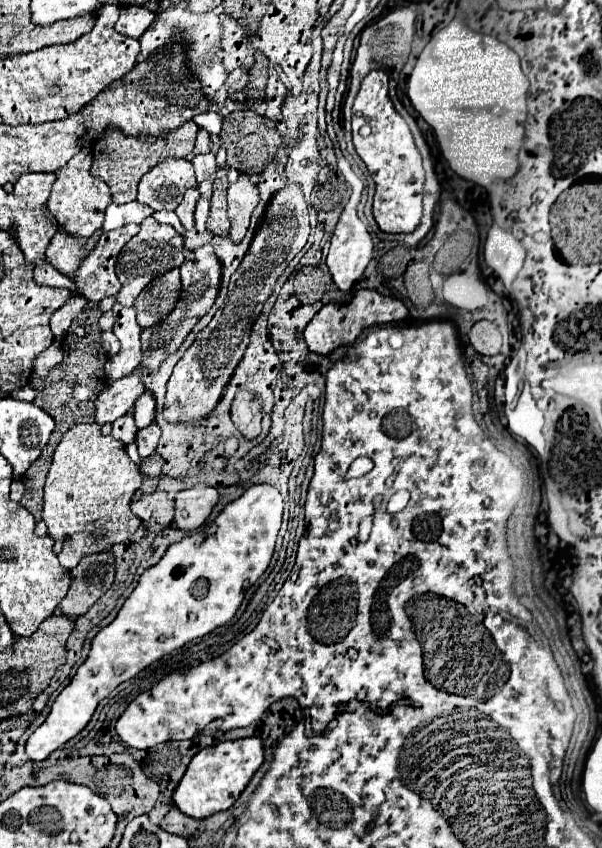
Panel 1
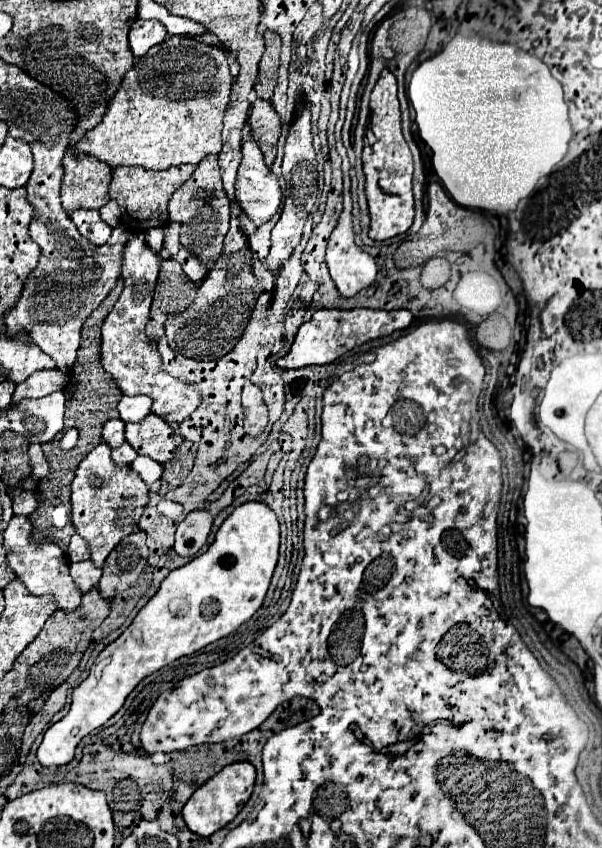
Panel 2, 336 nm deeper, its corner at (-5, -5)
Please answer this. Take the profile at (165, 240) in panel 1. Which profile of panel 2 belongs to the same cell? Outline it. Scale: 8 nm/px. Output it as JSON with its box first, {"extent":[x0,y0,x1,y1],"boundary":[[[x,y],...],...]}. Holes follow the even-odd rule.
{"extent":[100,234,200,424],"boundary":[[[132,234],[126,244],[124,260],[122,260],[124,290],[102,324],[100,362],[102,368],[116,380],[118,388],[126,396],[138,396],[138,394],[150,396],[154,414],[164,418],[168,424],[180,424],[200,406],[200,392],[194,384],[174,378],[162,368],[158,342],[152,342],[146,334],[146,322],[148,322],[158,270],[160,270],[158,252],[154,252],[146,244],[144,234]]]}

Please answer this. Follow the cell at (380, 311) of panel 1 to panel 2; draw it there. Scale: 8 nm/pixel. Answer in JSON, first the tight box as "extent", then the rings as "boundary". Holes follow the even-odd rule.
{"extent":[278,308,412,370],"boundary":[[[370,308],[316,310],[312,318],[298,328],[290,352],[278,360],[278,366],[284,370],[296,370],[312,364],[330,364],[342,354],[350,352],[354,346],[362,346],[382,336],[390,336],[396,330],[408,328],[410,322],[412,322],[410,310],[370,310]]]}

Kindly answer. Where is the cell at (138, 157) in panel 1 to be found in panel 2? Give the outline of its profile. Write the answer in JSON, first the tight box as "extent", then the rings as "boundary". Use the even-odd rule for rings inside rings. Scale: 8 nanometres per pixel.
{"extent":[110,164,194,232],"boundary":[[[182,164],[182,166],[170,166],[168,170],[150,172],[142,166],[130,166],[130,168],[114,168],[114,176],[110,182],[110,198],[118,202],[122,210],[122,224],[128,232],[148,232],[156,226],[168,224],[168,202],[172,194],[194,174],[194,164]]]}

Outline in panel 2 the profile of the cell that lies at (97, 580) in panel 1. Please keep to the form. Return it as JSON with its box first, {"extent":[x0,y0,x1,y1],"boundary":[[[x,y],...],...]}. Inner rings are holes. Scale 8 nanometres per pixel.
{"extent":[98,530,150,600],"boundary":[[[136,530],[126,536],[106,558],[102,570],[102,578],[98,582],[98,590],[104,598],[112,600],[116,594],[128,590],[148,562],[150,550],[146,546],[146,532]]]}

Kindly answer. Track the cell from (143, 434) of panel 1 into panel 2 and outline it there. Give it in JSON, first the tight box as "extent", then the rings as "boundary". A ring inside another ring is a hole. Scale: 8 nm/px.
{"extent":[126,414,176,464],"boundary":[[[156,414],[146,416],[144,422],[126,422],[126,442],[140,456],[148,456],[160,464],[172,460],[176,452],[174,430]]]}

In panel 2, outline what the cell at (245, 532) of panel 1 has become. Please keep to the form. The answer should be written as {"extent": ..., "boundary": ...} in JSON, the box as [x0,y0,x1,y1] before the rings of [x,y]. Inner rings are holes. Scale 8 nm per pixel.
{"extent":[36,502,280,766],"boundary":[[[246,502],[224,520],[208,550],[182,568],[172,570],[154,598],[138,612],[118,640],[108,644],[96,658],[88,678],[72,692],[70,712],[52,724],[36,752],[42,766],[72,762],[78,742],[94,728],[106,724],[124,704],[128,694],[162,666],[198,652],[200,648],[232,634],[252,618],[268,592],[280,546],[276,514],[264,502]]]}

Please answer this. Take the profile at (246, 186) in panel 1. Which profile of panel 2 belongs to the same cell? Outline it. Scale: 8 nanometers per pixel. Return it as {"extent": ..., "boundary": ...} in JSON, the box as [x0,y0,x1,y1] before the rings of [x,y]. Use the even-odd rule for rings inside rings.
{"extent":[236,132,282,224],"boundary":[[[248,132],[244,146],[242,146],[242,162],[238,168],[238,176],[236,176],[236,200],[240,204],[240,208],[244,210],[244,214],[256,224],[264,224],[268,222],[280,208],[282,204],[282,190],[280,190],[280,182],[276,178],[276,174],[264,164],[262,152],[256,144],[256,140],[252,138],[252,132]]]}

